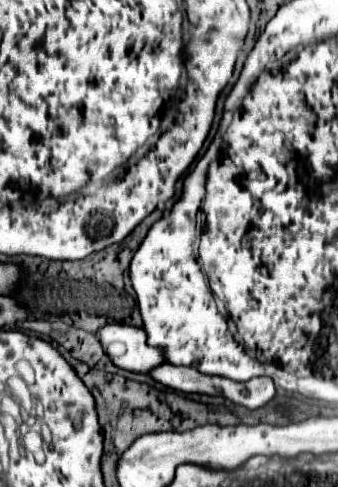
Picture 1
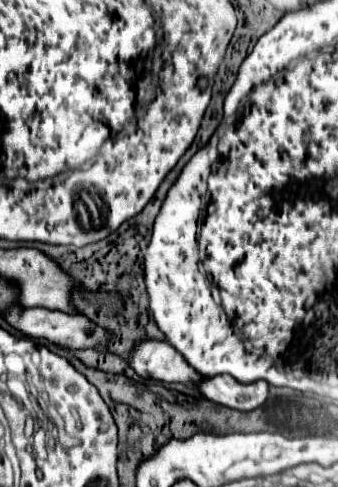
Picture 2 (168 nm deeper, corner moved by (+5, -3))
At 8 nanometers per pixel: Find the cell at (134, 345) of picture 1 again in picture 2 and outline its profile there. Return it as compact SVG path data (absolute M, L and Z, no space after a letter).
M141 341L135 345L127 361L145 379L183 383L189 387L195 387L205 379L167 341Z

